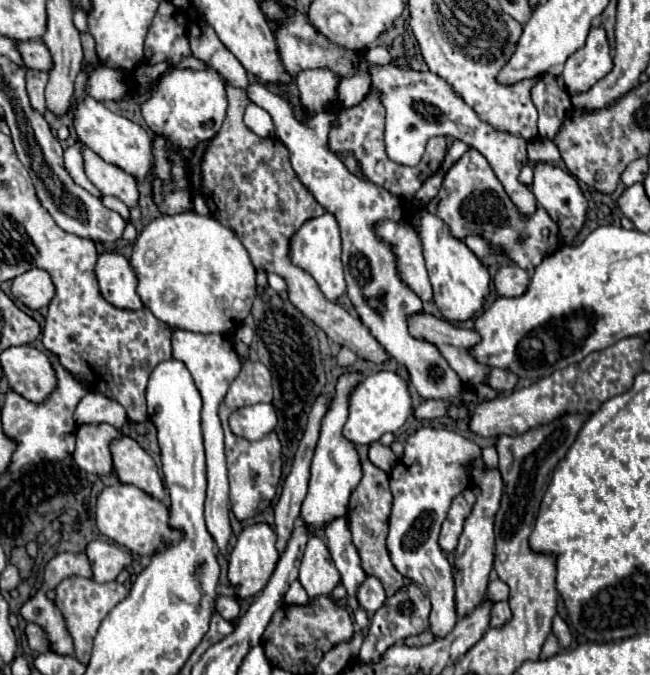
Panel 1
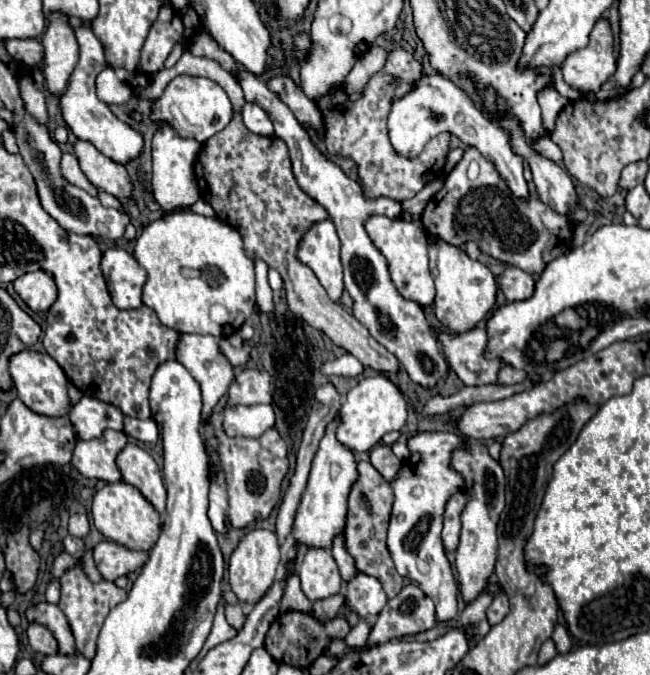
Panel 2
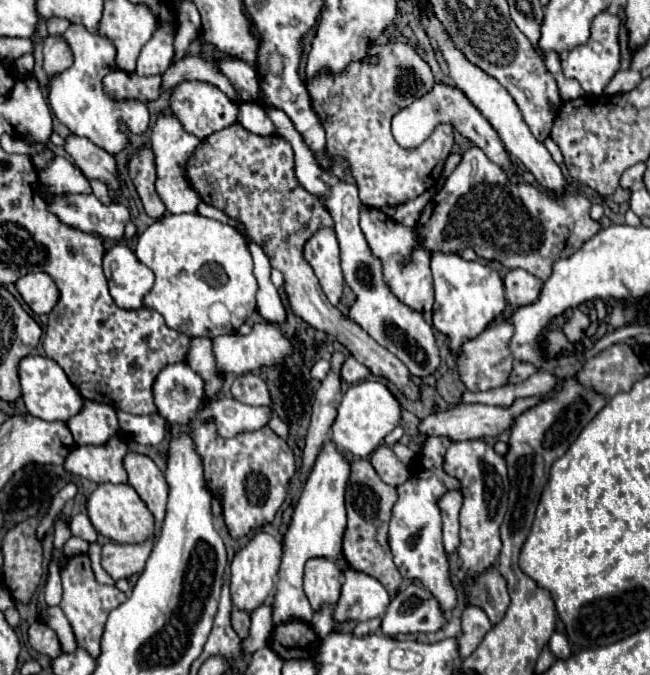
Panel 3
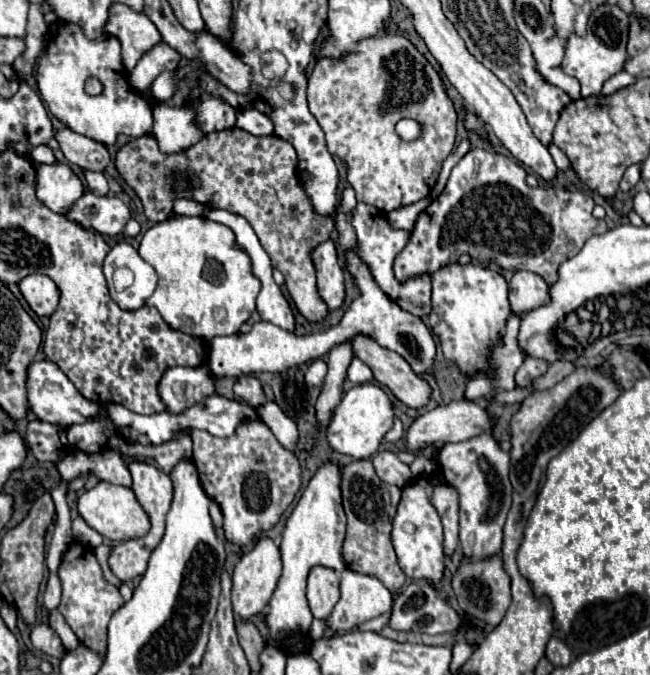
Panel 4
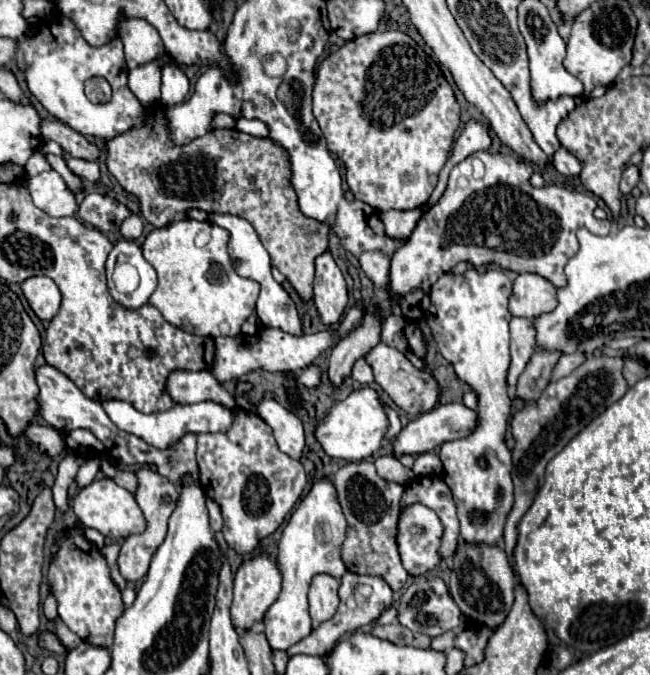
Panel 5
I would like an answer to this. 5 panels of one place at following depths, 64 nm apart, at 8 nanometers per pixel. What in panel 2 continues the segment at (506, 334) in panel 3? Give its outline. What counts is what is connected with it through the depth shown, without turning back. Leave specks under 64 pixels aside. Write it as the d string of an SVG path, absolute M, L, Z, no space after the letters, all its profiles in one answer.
M478 324L472 332L452 336L440 334L444 354L466 386L488 386L498 382L498 372L506 366L502 358L486 358L488 332L486 324Z

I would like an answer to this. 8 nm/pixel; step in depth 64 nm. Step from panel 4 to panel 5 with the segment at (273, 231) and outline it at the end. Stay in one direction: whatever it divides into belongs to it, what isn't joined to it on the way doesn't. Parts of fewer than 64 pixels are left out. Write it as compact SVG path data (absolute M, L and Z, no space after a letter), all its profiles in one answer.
M154 102L146 106L146 116L142 126L132 126L126 132L116 134L114 138L104 142L108 150L108 170L118 180L118 184L132 192L140 200L142 216L154 228L166 228L176 220L184 220L188 210L198 208L208 214L214 212L228 212L248 220L254 230L258 232L264 248L272 258L272 266L276 266L296 288L302 300L312 298L312 282L314 282L314 262L324 250L328 248L328 226L320 224L318 220L306 218L298 204L296 192L288 184L288 160L284 160L284 152L276 148L266 138L252 138L244 136L242 132L234 130L210 130L208 134L188 142L172 146L170 142L170 120L166 116L166 106L162 102Z

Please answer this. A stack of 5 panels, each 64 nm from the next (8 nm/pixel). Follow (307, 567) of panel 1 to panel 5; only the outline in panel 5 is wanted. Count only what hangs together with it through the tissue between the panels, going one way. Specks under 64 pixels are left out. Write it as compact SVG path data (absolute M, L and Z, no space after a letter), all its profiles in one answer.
M320 574L312 580L308 600L310 600L310 616L314 626L320 626L322 622L330 620L336 614L340 604L338 588L340 588L340 582L332 576Z

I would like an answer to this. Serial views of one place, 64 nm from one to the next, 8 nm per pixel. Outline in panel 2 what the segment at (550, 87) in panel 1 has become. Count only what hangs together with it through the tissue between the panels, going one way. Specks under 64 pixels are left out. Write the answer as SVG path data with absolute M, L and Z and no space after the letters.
M544 88L544 92L540 92L540 106L544 112L544 128L548 128L548 132L552 132L556 116L564 108L564 104L568 104L568 100L564 100L554 88Z

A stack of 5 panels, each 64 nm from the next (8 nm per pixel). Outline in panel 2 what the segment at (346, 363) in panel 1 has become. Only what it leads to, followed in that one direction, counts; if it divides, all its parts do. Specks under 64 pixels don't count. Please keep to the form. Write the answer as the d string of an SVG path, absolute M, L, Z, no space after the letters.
M344 354L340 358L336 358L332 364L322 364L320 372L324 376L344 376L344 378L356 378L364 372L364 366L352 356L352 354Z

